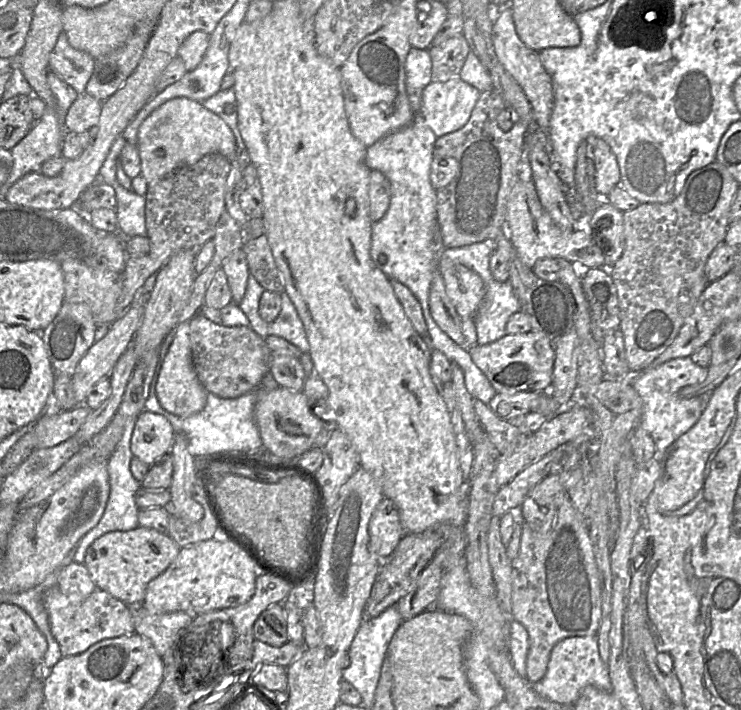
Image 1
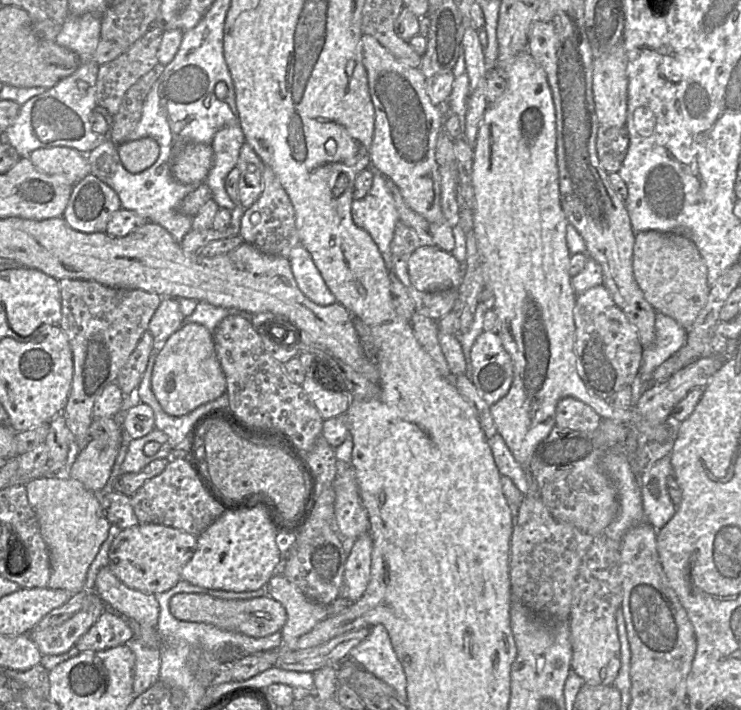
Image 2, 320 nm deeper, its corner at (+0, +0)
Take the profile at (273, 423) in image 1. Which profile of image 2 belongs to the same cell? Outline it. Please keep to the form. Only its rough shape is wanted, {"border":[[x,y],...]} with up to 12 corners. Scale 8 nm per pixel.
{"border":[[360,535],[347,558],[342,598],[357,602],[372,572],[373,539]]}

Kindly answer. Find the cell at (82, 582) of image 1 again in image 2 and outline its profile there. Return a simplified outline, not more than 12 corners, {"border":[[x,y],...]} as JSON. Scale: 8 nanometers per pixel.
{"border":[[95,591],[61,625],[27,635],[41,655],[63,654],[107,606]]}

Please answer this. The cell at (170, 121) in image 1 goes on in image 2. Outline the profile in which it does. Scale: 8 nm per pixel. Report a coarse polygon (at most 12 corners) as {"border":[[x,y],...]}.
{"border":[[189,143],[175,155],[171,172],[180,183],[205,182],[211,144]]}

